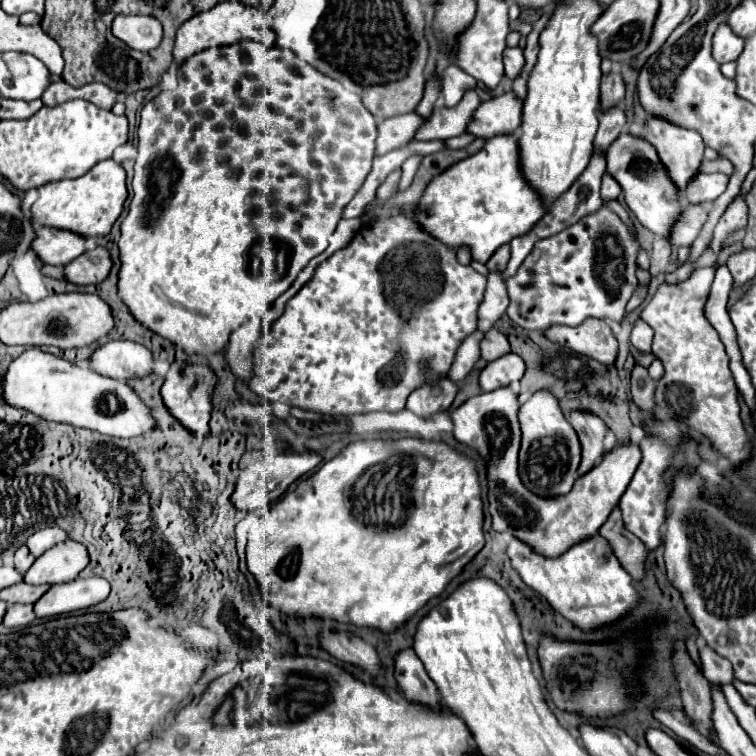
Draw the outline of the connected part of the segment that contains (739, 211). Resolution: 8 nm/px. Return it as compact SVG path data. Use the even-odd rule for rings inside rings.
M734 198L734 202L726 208L724 216L720 218L720 222L716 224L714 228L714 238L712 238L712 244L710 248L702 254L702 258L698 260L698 268L700 266L714 266L718 254L722 252L722 246L724 242L740 228L746 226L746 220L748 220L748 208L746 208L746 202L744 198Z

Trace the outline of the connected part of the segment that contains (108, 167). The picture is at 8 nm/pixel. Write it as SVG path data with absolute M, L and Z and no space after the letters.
M112 158L98 162L88 174L76 178L76 180L60 180L50 182L42 188L38 188L38 200L32 204L32 222L68 230L84 238L96 238L106 236L112 228L112 224L122 214L124 202L128 198L126 190L126 172L120 164L116 164Z

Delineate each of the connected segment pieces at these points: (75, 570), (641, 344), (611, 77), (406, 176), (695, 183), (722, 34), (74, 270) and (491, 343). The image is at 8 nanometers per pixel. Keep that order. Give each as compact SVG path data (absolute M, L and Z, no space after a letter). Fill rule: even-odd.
M64 540L64 544L56 544L52 550L46 550L38 556L32 568L24 574L24 582L28 584L62 584L72 582L86 566L88 552L76 540Z
M638 320L636 326L634 326L634 330L632 330L630 342L632 342L632 346L634 346L636 350L640 350L640 352L644 352L644 354L650 354L650 352L652 352L652 336L654 336L652 328L650 328L646 322Z
M614 72L602 76L600 90L602 90L602 106L600 106L602 112L618 106L624 100L624 80L622 80L622 76L614 74Z
M420 154L410 156L410 158L404 162L404 166L402 166L402 178L400 178L400 182L398 182L398 192L406 190L406 188L412 184L412 178L414 178L414 174L416 174L420 162L422 162L422 156L420 156Z
M696 174L690 180L684 198L690 204L710 204L726 190L726 186L728 186L726 174Z
M722 24L718 28L718 32L714 34L712 46L714 46L714 52L712 52L714 60L718 64L726 64L726 62L734 62L740 56L742 48L744 48L744 40L740 36L736 36L728 28L728 24Z
M94 246L64 266L64 280L76 286L102 282L110 272L110 254L106 248Z
M496 328L488 330L486 336L484 336L484 340L482 340L482 358L486 362L492 362L498 356L504 356L508 352L510 352L508 338L500 330L496 330Z

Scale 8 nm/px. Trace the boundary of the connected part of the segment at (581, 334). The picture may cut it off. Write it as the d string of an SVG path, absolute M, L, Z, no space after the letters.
M588 318L574 328L552 326L546 330L546 336L560 346L572 348L592 360L600 360L602 364L614 364L618 356L618 340L614 338L610 326L598 318Z

